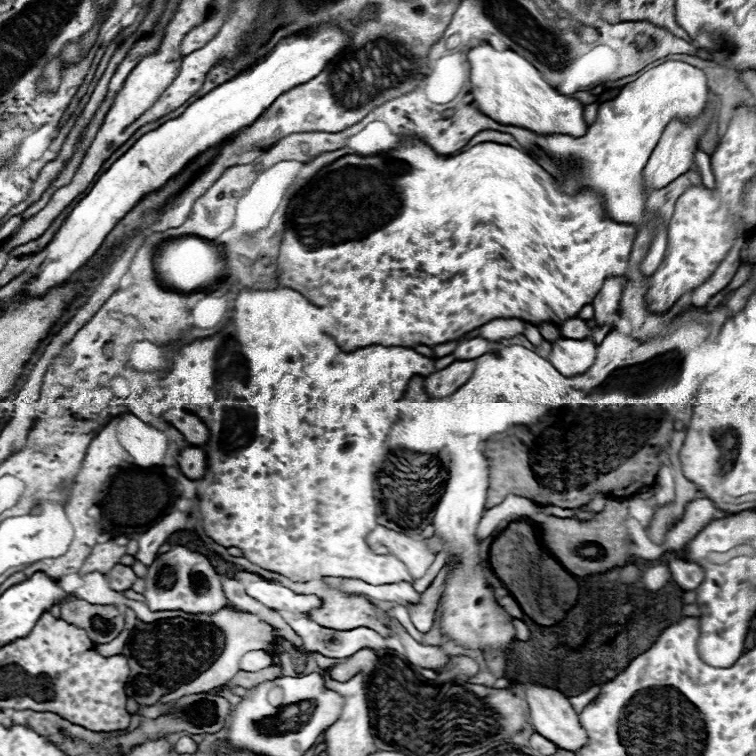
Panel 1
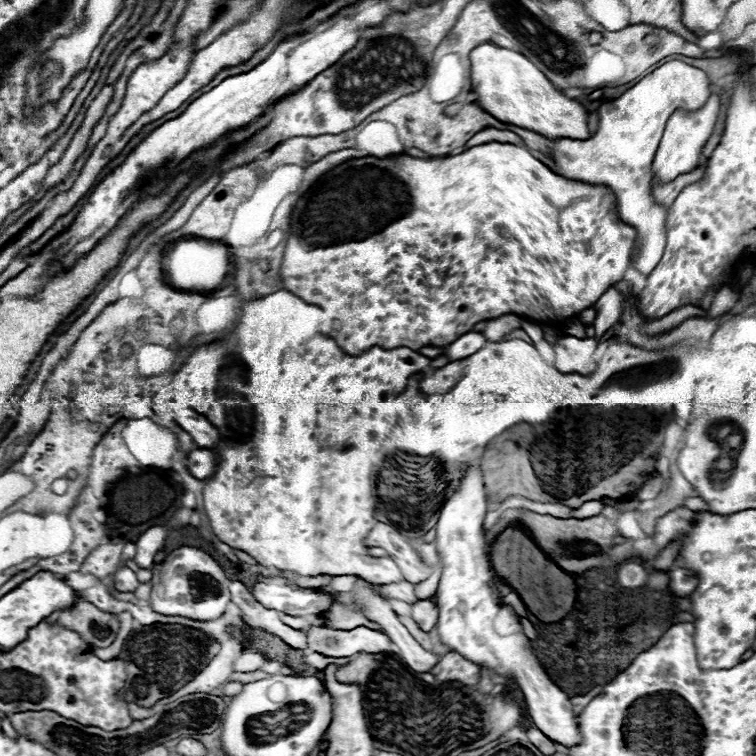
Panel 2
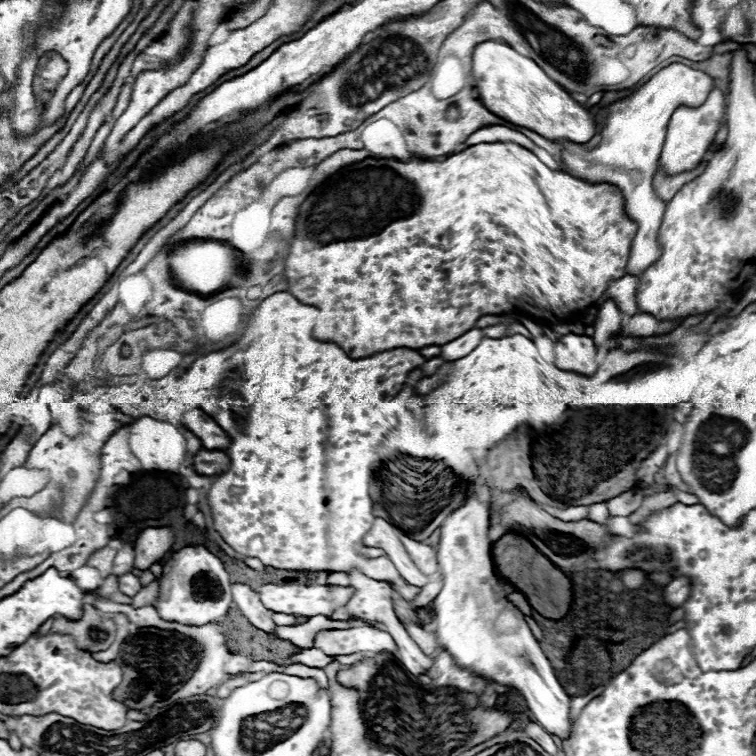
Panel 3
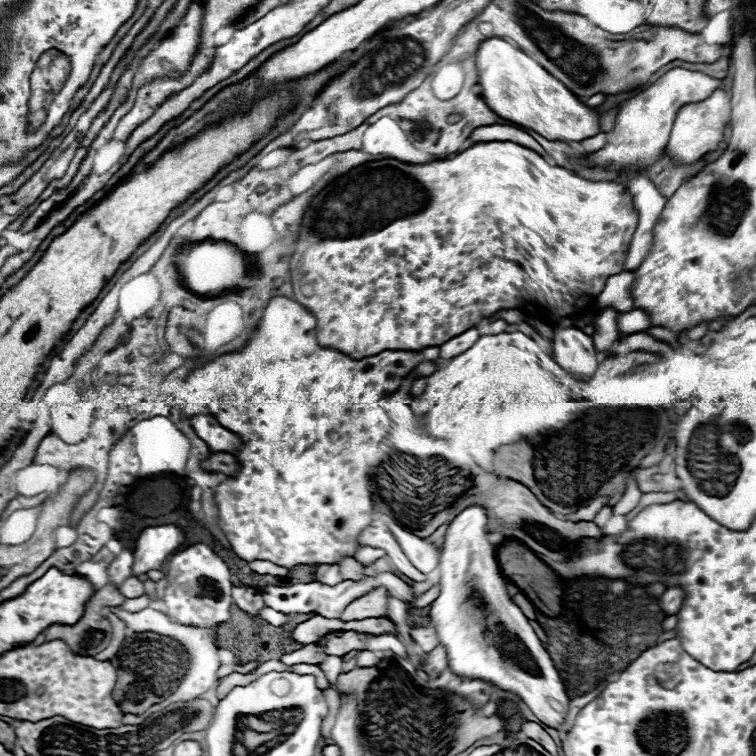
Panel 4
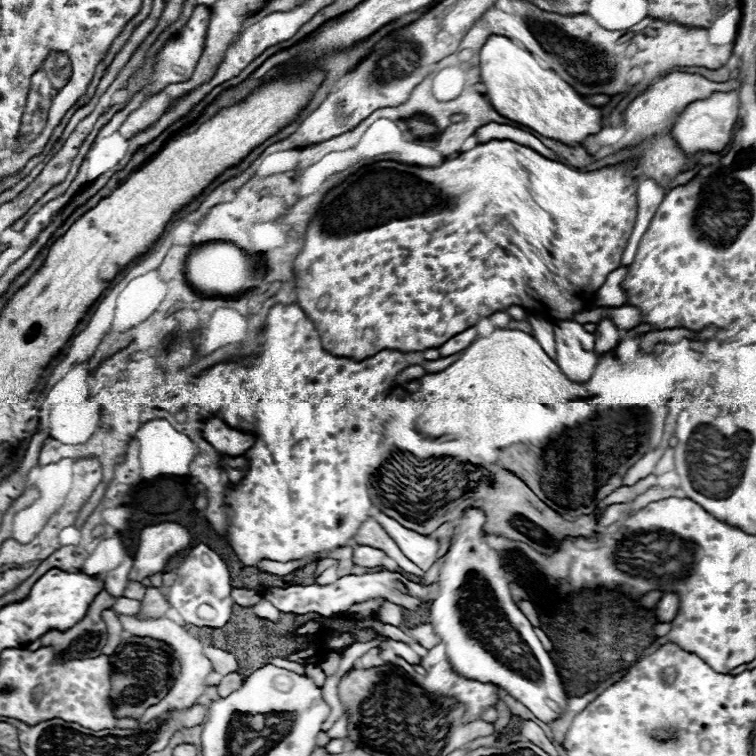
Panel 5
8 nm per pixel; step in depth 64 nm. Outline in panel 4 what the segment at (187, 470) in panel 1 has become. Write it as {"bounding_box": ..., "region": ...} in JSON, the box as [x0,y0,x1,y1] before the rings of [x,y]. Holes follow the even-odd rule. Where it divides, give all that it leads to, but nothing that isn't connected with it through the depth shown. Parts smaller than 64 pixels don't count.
{"bounding_box":[200,452,240,476],"region":[[[212,452],[208,458],[202,460],[200,466],[206,472],[222,472],[226,476],[232,476],[232,474],[236,474],[240,470],[240,464],[228,452]]]}

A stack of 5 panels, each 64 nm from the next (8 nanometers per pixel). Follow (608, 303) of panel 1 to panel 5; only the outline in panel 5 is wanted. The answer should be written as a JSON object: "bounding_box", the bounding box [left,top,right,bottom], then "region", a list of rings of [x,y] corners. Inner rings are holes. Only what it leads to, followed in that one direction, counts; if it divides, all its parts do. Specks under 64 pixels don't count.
{"bounding_box":[594,316,620,354],"region":[[[608,316],[598,322],[594,336],[596,336],[596,354],[606,354],[620,342],[620,330]]]}

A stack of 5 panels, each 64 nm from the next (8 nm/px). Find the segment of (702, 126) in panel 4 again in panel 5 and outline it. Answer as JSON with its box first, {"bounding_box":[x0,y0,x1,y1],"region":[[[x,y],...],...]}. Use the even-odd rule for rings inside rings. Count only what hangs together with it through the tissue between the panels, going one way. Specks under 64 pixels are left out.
{"bounding_box":[672,92,738,156],"region":[[[714,92],[710,98],[696,100],[682,110],[682,114],[678,116],[672,128],[672,138],[676,140],[676,144],[680,144],[680,150],[686,156],[694,156],[698,152],[720,152],[730,142],[736,116],[738,116],[738,94]]]}

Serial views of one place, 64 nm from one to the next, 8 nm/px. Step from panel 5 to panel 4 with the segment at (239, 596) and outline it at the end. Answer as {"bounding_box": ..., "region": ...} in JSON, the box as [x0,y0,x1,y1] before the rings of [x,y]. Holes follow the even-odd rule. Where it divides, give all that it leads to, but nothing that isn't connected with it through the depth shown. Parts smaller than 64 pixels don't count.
{"bounding_box":[232,586,264,618],"region":[[[234,586],[232,588],[232,598],[234,598],[234,604],[242,612],[246,612],[254,618],[260,618],[260,612],[264,610],[264,602],[262,602],[262,596],[260,596],[258,590],[248,588],[248,586]]]}

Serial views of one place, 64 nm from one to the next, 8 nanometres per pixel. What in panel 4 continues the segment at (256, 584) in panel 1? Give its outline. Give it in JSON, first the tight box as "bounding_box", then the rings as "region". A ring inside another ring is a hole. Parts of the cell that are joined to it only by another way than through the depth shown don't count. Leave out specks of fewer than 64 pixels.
{"bounding_box":[262,574,414,618],"region":[[[380,574],[376,578],[366,578],[362,582],[352,582],[352,580],[344,580],[336,586],[328,586],[328,584],[320,584],[320,582],[310,582],[310,584],[290,584],[290,586],[264,586],[262,588],[262,598],[264,604],[276,612],[282,614],[322,614],[322,616],[332,616],[338,618],[342,614],[342,610],[354,600],[360,598],[362,594],[366,594],[370,588],[374,586],[386,586],[390,596],[396,596],[400,600],[414,600],[408,592],[408,584],[402,582],[400,578],[392,576],[392,574]]]}

